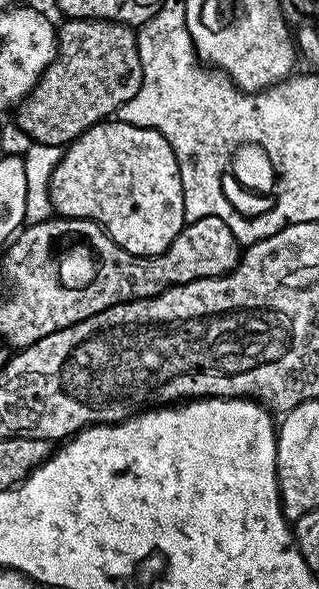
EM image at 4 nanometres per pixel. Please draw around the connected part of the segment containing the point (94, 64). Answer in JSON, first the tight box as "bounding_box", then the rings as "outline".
{"bounding_box":[18,17,143,147],"outline":[[[73,17],[62,22],[57,29],[57,52],[51,66],[43,72],[28,97],[18,106],[19,125],[37,144],[55,144],[66,147],[97,123],[114,118],[119,108],[137,91],[143,82],[143,60],[139,54],[139,38],[132,26],[122,21],[81,19]]]}

